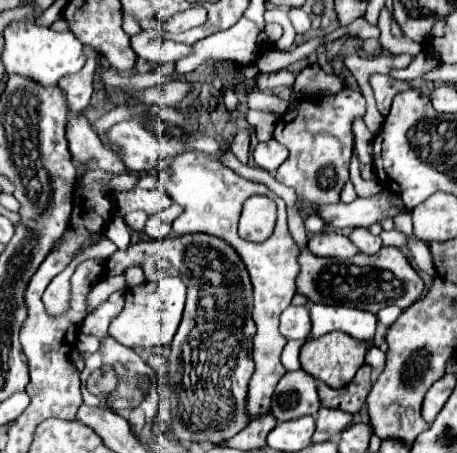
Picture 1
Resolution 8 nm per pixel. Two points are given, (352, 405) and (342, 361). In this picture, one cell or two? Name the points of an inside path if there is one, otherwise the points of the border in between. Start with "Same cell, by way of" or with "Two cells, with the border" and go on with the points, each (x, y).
Two cells, with the border (317, 381), (325, 382), (330, 388), (343, 388), (352, 381), (360, 366), (363, 366), (365, 363)

